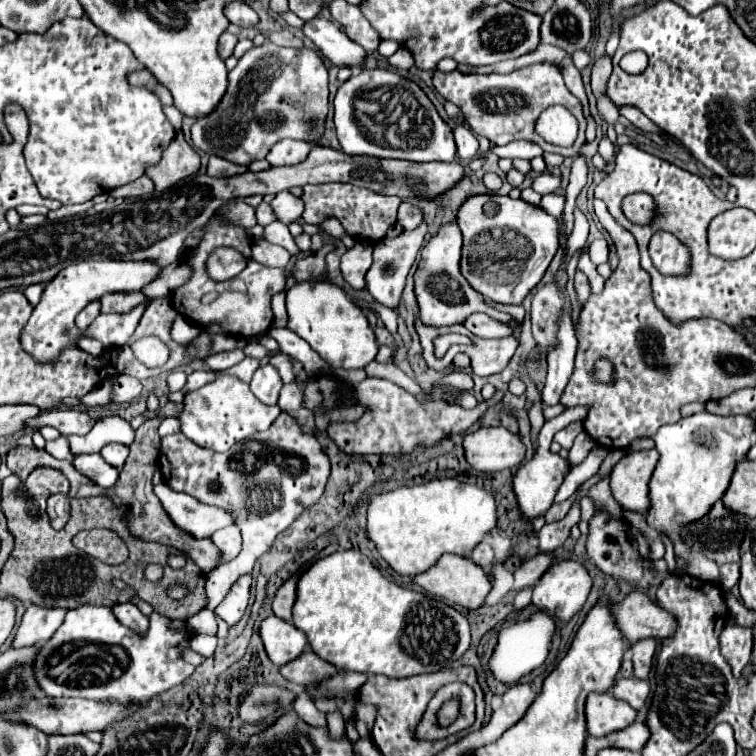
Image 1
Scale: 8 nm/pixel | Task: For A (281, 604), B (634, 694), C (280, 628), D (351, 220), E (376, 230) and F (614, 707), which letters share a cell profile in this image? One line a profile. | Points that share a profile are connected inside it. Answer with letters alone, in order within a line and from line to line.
A
B
C
D E
F

